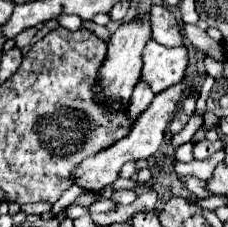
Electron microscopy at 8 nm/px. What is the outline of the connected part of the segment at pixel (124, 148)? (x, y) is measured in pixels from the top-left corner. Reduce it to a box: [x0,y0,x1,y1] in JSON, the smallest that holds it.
[76,79,186,189]

